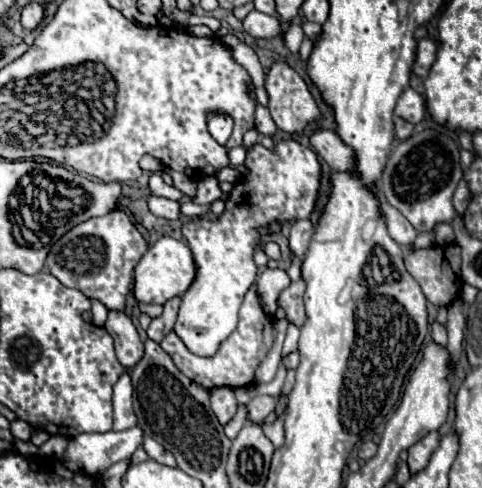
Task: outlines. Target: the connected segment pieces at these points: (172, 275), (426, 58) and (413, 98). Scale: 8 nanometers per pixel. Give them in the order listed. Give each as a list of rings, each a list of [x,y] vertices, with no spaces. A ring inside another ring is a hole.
[[[159,238],[139,260],[135,266],[135,298],[137,302],[149,302],[149,304],[165,304],[167,300],[175,296],[183,296],[187,288],[195,280],[195,260],[191,248],[187,248],[185,242],[179,242],[175,238]]]
[[[423,38],[417,42],[417,56],[415,56],[415,64],[413,64],[413,74],[419,78],[425,78],[429,74],[429,68],[435,60],[435,42],[429,38]]]
[[[407,88],[399,100],[397,100],[397,106],[395,106],[395,116],[411,122],[411,124],[417,124],[421,122],[425,114],[425,104],[423,104],[423,98],[413,90],[413,88]]]

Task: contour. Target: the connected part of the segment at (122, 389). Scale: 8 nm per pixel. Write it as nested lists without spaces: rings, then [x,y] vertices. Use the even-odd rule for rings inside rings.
[[[125,372],[113,386],[113,430],[127,430],[137,424],[137,416],[131,406],[131,378]]]

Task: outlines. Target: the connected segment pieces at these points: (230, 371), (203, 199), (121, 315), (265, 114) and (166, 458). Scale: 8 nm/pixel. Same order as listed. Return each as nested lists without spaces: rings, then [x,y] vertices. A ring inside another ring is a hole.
[[[255,286],[245,294],[245,300],[241,304],[239,310],[239,324],[235,328],[235,332],[221,344],[219,352],[211,358],[199,358],[193,352],[189,352],[185,348],[185,344],[171,332],[163,338],[161,348],[173,358],[175,366],[189,376],[193,382],[197,382],[199,386],[211,390],[211,388],[219,388],[219,386],[247,386],[253,380],[253,374],[259,366],[259,362],[267,356],[271,344],[275,340],[275,328],[273,328],[273,318],[267,316],[259,304],[259,296],[255,292]]]
[[[209,176],[209,178],[203,178],[199,180],[197,184],[197,196],[193,202],[197,204],[213,204],[215,200],[227,200],[229,194],[225,194],[221,188],[219,188],[219,182],[215,176]]]
[[[109,310],[107,322],[105,322],[105,330],[115,340],[117,360],[125,368],[133,368],[139,362],[139,358],[143,356],[143,342],[139,338],[139,334],[137,334],[131,318],[125,312]]]
[[[257,104],[257,112],[255,112],[255,128],[257,128],[259,134],[271,136],[271,138],[277,134],[277,126],[275,126],[269,110],[267,108],[261,108],[259,104]]]
[[[145,438],[145,440],[143,440],[143,446],[145,446],[145,452],[149,454],[149,458],[153,458],[153,460],[157,460],[157,462],[161,462],[161,464],[167,464],[167,466],[171,466],[171,468],[177,466],[175,456],[173,456],[171,452],[167,452],[159,442],[155,442],[155,440],[151,440],[151,438]]]

